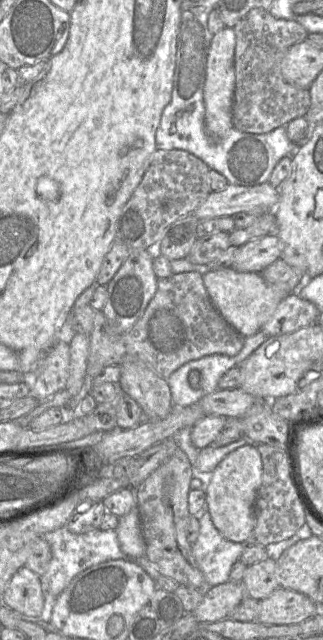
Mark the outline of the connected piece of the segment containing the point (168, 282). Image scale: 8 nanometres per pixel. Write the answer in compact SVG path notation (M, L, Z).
M197 271L159 278L157 290L142 316L124 334L115 334L102 310L96 311L86 374L95 378L106 366L121 364L126 358L139 358L157 374L167 379L177 368L190 360L210 354L234 356L244 345L245 337L219 313Z

